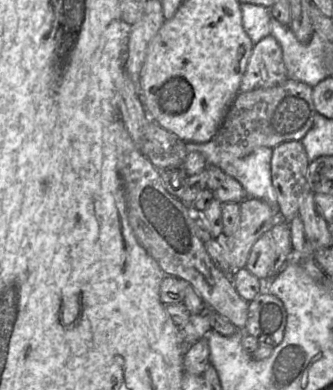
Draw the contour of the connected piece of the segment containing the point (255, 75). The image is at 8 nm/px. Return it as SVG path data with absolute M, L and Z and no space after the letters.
M268 35L253 46L239 89L274 87L287 79L281 47L272 35Z

